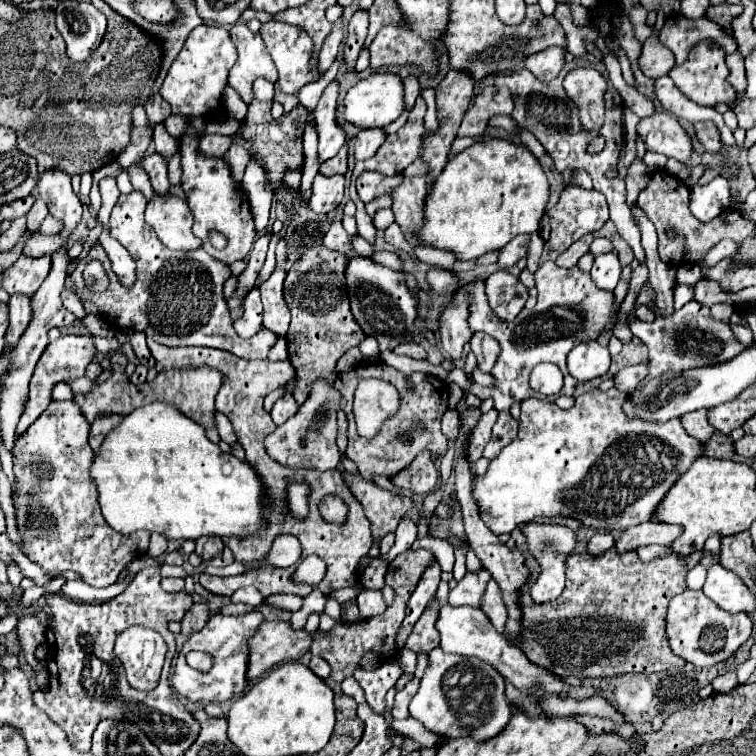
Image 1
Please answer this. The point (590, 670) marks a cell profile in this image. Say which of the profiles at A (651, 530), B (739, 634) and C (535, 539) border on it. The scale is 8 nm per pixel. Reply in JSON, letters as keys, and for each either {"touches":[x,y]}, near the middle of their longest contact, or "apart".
{"A":{"touches":[623,552]},"B":{"touches":[665,628]},"C":{"touches":[562,589]}}

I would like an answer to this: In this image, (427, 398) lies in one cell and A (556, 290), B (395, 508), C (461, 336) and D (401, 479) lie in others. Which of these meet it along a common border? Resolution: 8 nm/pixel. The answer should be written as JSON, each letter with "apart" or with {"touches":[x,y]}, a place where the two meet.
{"A":{"touches":[411,373]},"B":{"touches":[364,477]},"C":"apart","D":{"touches":[411,460]}}

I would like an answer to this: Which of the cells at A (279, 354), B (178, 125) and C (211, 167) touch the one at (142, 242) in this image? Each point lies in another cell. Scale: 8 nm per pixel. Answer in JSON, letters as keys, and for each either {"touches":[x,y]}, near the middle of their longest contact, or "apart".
{"A":{"touches":[271,348]},"B":"apart","C":{"touches":[214,257]}}

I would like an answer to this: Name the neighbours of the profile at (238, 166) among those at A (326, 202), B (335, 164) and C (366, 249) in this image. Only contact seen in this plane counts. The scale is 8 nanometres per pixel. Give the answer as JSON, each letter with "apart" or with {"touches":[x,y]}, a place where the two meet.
{"A":"apart","B":"apart","C":"apart"}

